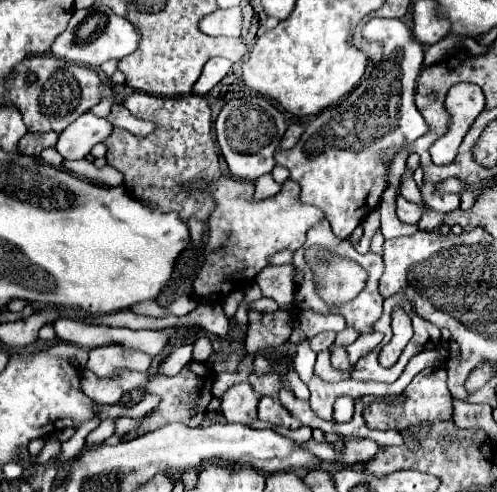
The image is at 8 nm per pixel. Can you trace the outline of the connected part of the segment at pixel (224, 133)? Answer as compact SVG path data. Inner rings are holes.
M243 96L231 100L221 108L215 120L217 142L221 146L221 154L227 160L231 174L235 174L235 178L251 182L273 170L275 166L273 154L279 148L285 130L287 130L285 116L263 96Z

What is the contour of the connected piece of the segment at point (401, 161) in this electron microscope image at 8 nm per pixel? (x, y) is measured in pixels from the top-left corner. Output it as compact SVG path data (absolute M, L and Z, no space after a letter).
M403 150L403 152L401 152L401 154L397 154L397 156L395 156L395 160L391 162L391 166L389 166L389 186L399 186L401 174L403 174L403 171L405 170L405 161L408 156L409 154Z

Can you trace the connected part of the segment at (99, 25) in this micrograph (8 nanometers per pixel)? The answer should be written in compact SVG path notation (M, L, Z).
M95 4L93 8L73 12L67 30L61 36L57 36L57 40L53 42L51 54L67 62L81 62L89 68L99 68L103 62L111 58L117 58L117 60L125 58L137 46L139 46L139 30L131 22L127 22L127 18L111 12L109 6Z

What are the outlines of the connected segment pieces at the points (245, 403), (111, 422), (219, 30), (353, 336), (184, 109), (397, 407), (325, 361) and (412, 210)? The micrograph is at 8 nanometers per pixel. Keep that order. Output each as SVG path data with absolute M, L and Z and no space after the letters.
M241 382L231 386L221 396L221 410L227 422L251 424L257 418L257 394L249 382Z
M105 418L101 424L87 436L87 446L95 446L105 442L109 436L115 434L115 418Z
M215 10L215 14L201 18L199 30L209 36L241 36L241 10Z
M345 328L343 332L339 332L337 334L337 338L335 338L335 342L339 342L339 344L343 344L343 346L349 346L349 344L353 344L355 340L359 338L359 332L355 330L355 328Z
M141 92L129 94L123 102L135 116L143 120L157 122L159 128L147 138L137 138L123 128L113 128L109 138L103 142L107 146L107 164L117 168L125 180L123 186L139 202L159 212L177 212L187 224L189 218L207 220L215 208L215 200L210 192L179 190L183 182L195 178L217 180L219 178L219 156L211 136L211 108L203 96L187 94L177 98L161 98Z
M425 368L421 370L413 382L405 388L403 402L387 404L387 402L373 402L363 410L363 420L370 429L376 430L413 430L415 434L423 434L431 422L437 420L451 420L453 406L451 394L447 388L447 372L443 368Z
M329 350L317 354L317 362L315 362L315 374L321 376L323 380L329 380L329 382L341 382L341 380L349 380L351 376L349 374L341 374L339 370L335 370L329 362Z
M402 195L396 198L396 214L403 223L418 223L425 211L422 205L409 202Z

